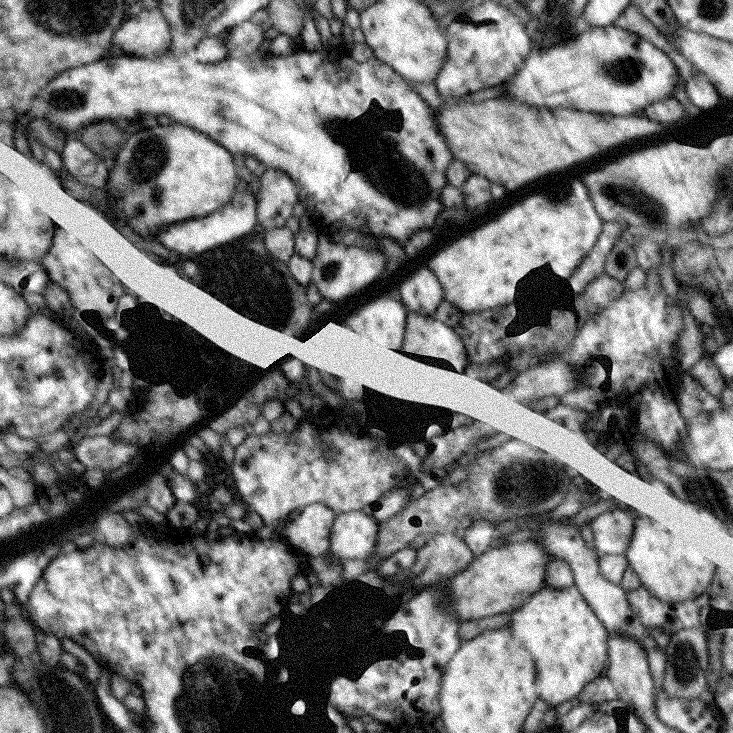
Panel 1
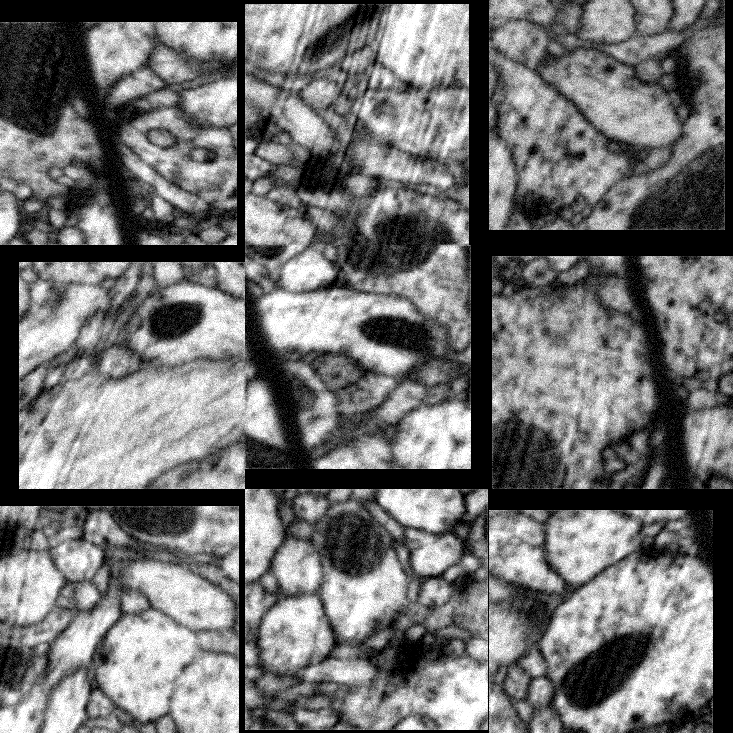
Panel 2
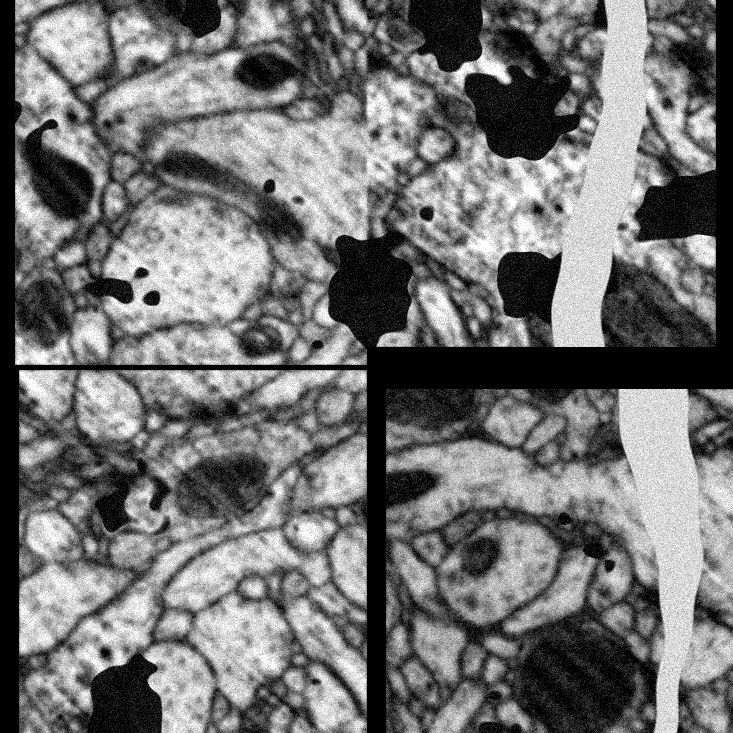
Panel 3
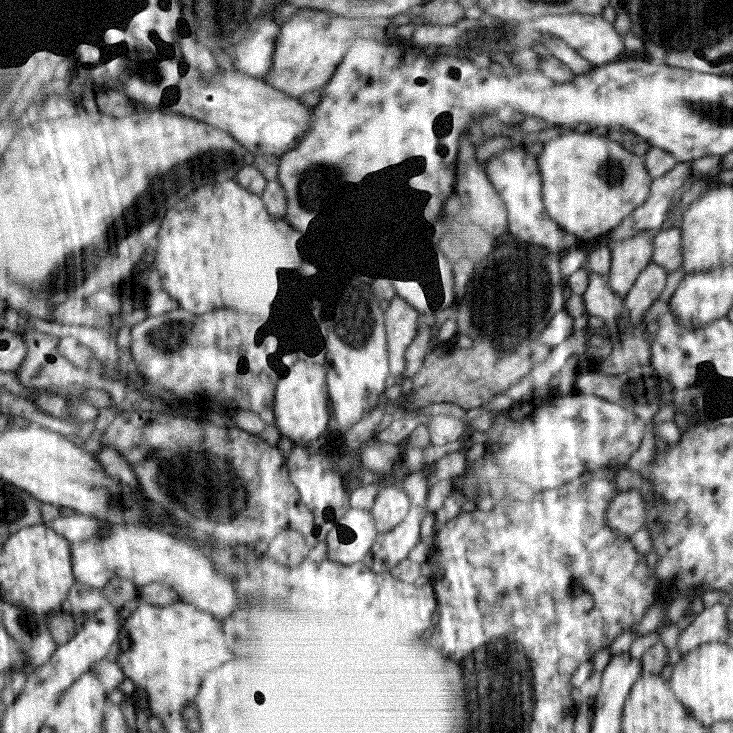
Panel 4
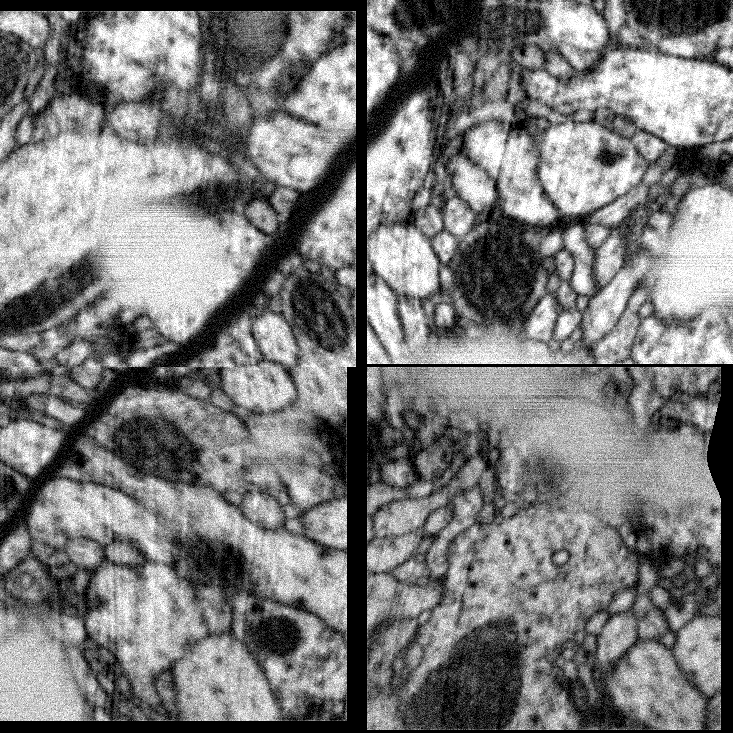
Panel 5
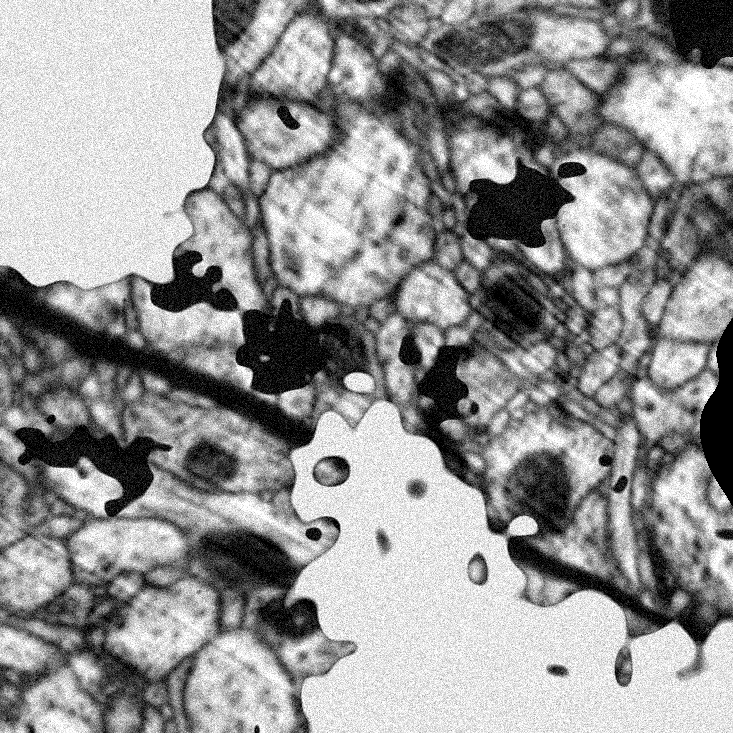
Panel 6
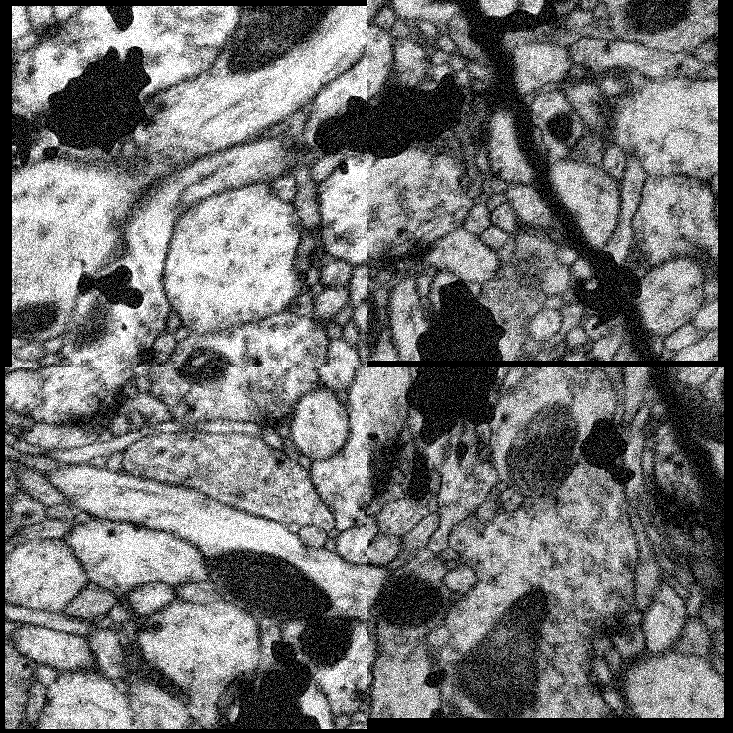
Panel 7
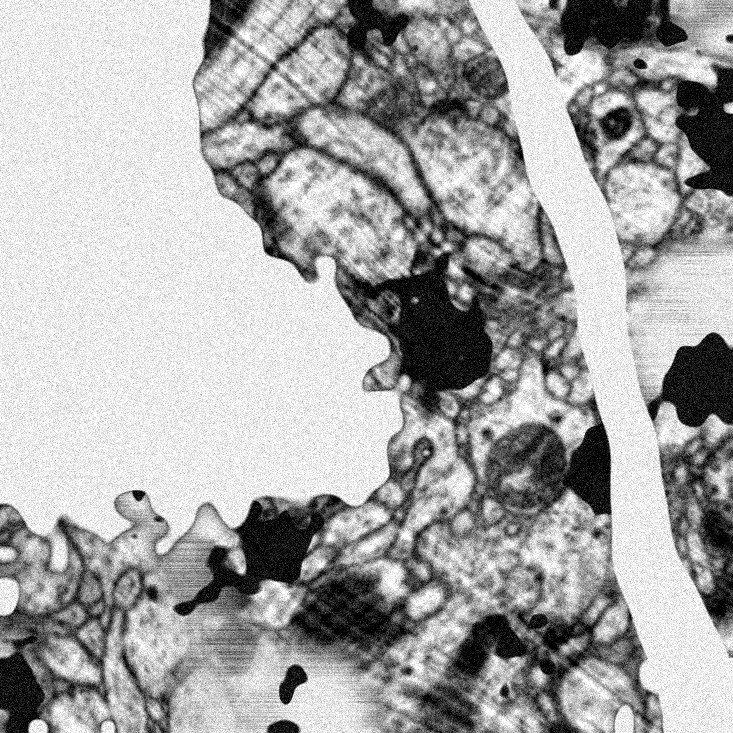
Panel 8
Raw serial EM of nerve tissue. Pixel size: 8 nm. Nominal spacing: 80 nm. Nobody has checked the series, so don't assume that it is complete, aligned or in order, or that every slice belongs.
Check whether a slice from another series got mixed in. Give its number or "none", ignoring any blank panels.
none

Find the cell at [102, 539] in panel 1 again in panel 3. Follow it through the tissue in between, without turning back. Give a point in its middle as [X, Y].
[436, 143]

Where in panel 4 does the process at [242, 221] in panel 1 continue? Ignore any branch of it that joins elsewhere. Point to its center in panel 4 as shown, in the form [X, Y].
[515, 174]

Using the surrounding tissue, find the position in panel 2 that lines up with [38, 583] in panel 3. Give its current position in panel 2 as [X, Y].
[618, 71]

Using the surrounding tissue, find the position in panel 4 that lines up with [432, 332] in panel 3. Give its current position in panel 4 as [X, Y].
[620, 724]

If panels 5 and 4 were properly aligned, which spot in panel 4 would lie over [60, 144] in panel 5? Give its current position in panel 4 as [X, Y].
[64, 128]

